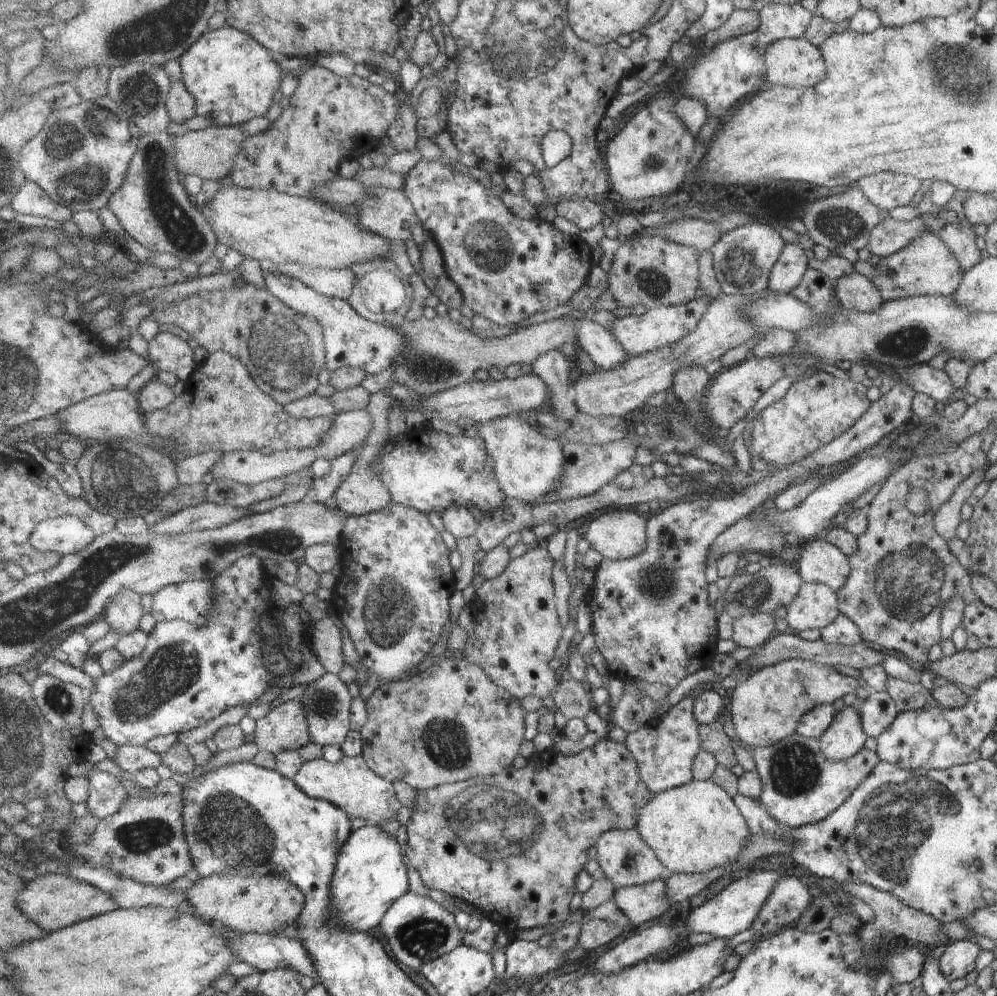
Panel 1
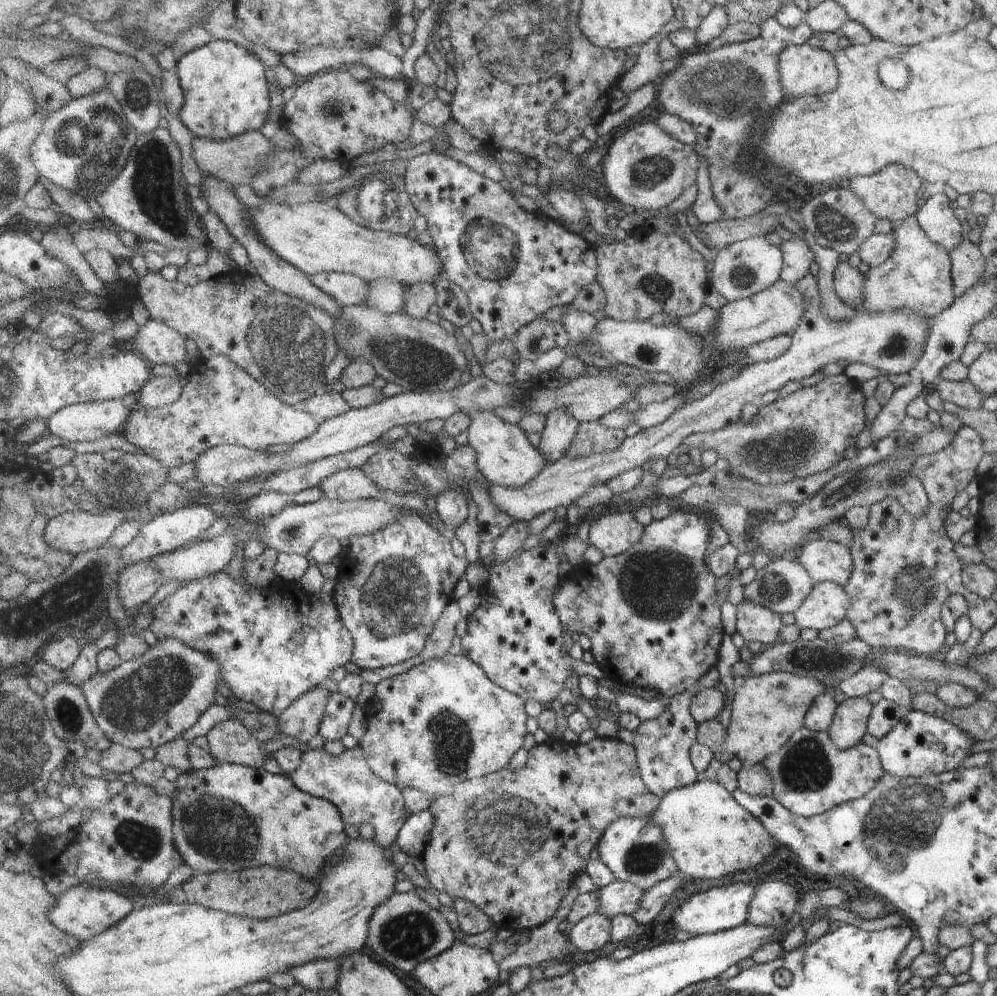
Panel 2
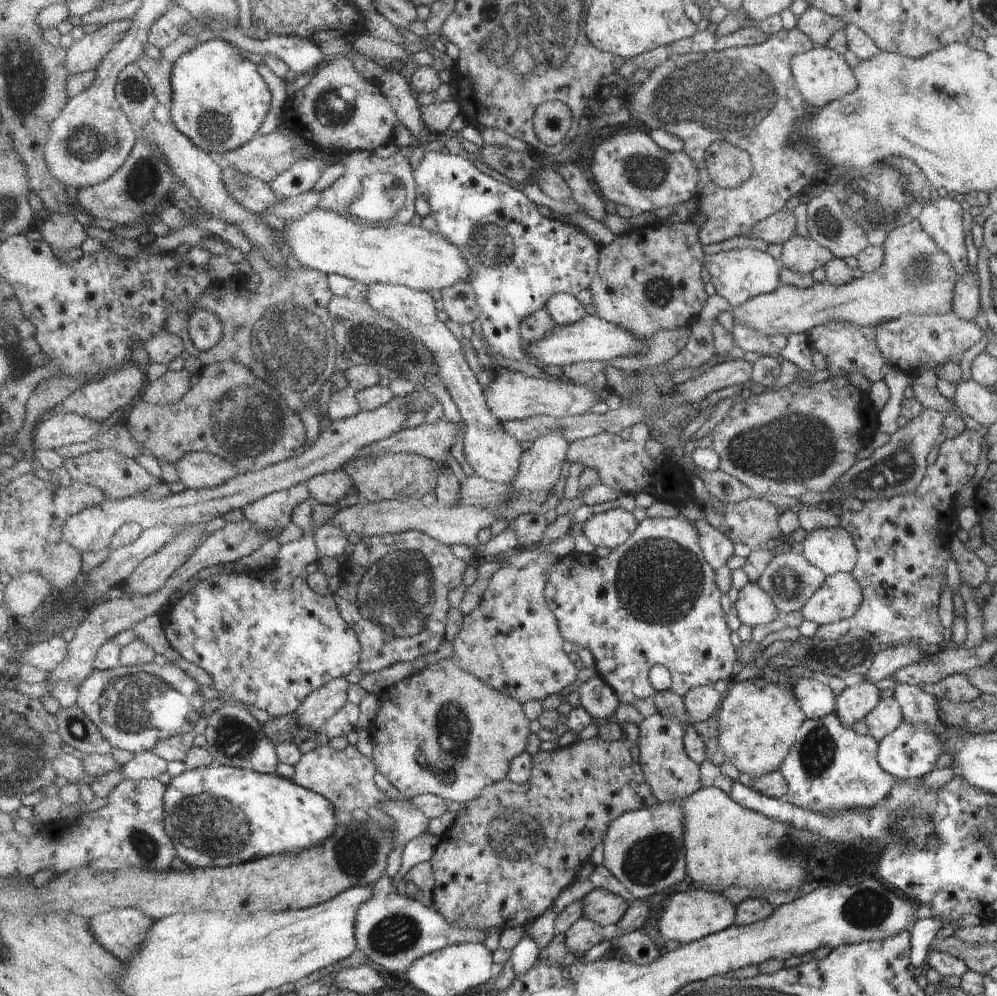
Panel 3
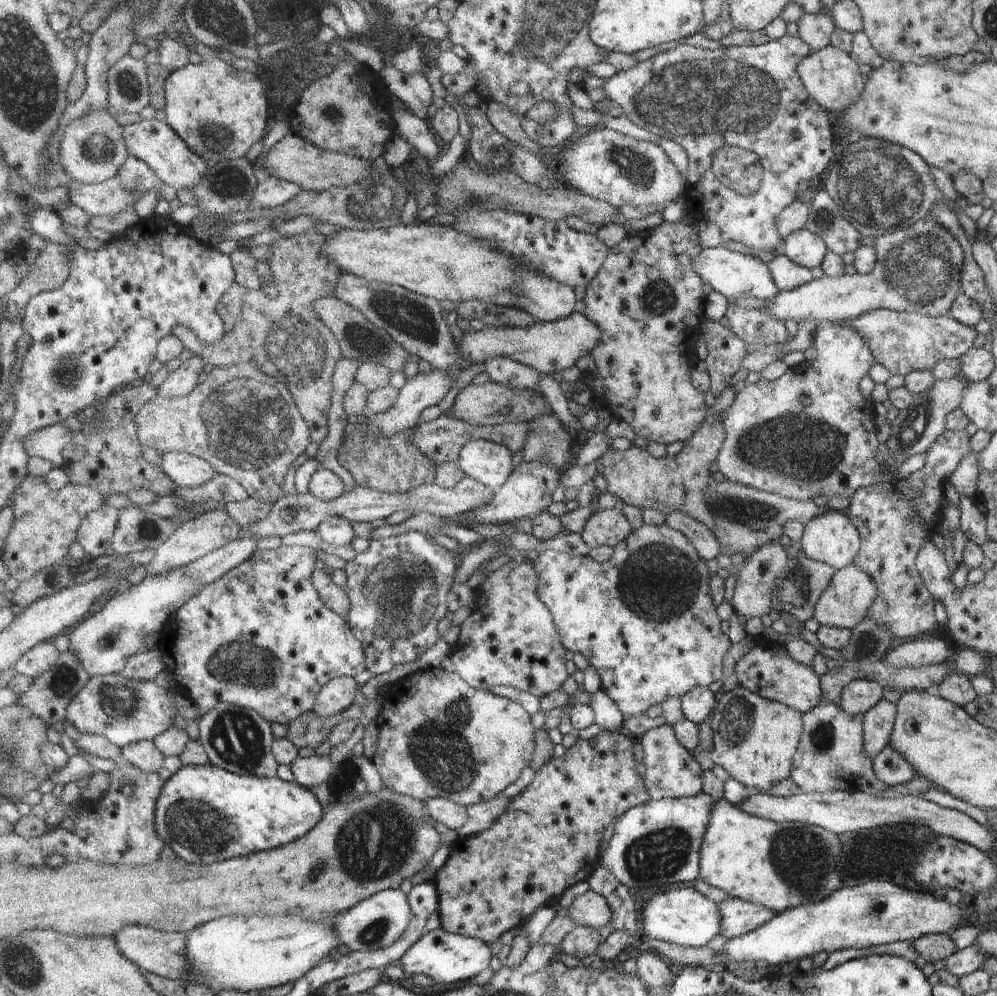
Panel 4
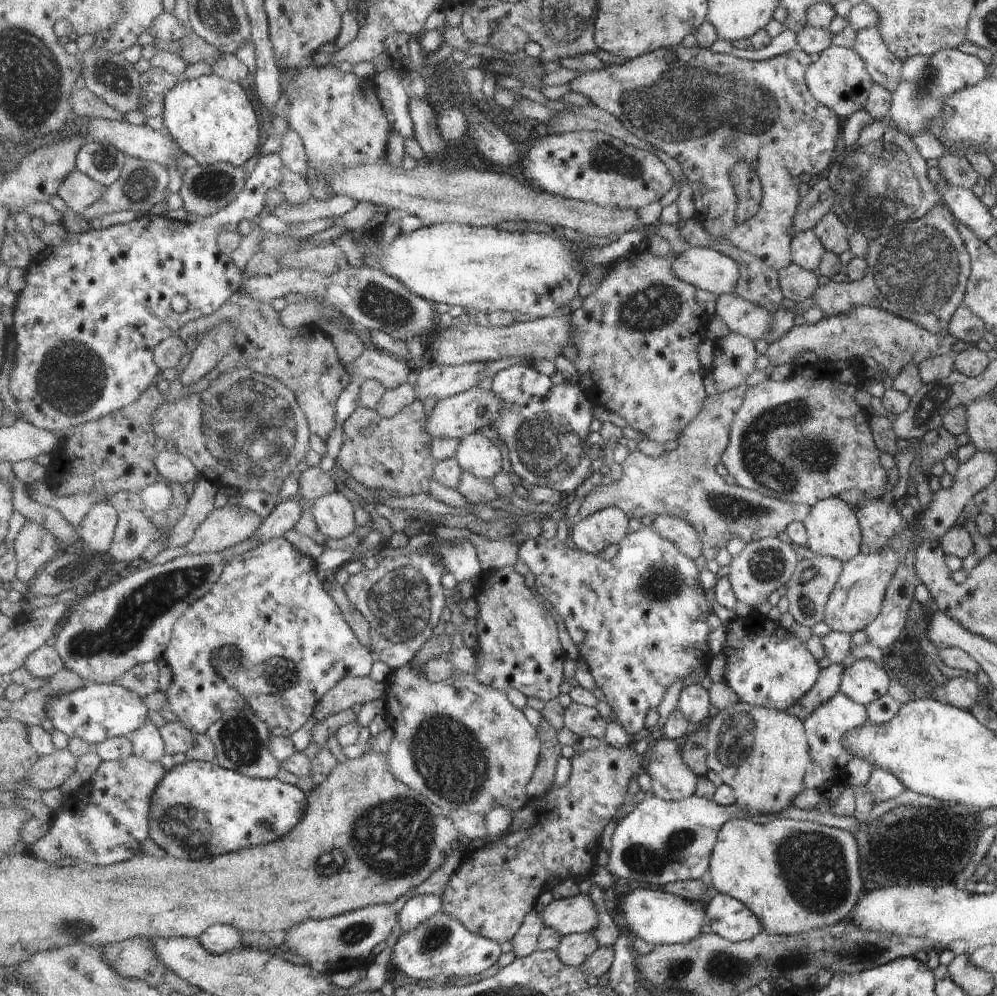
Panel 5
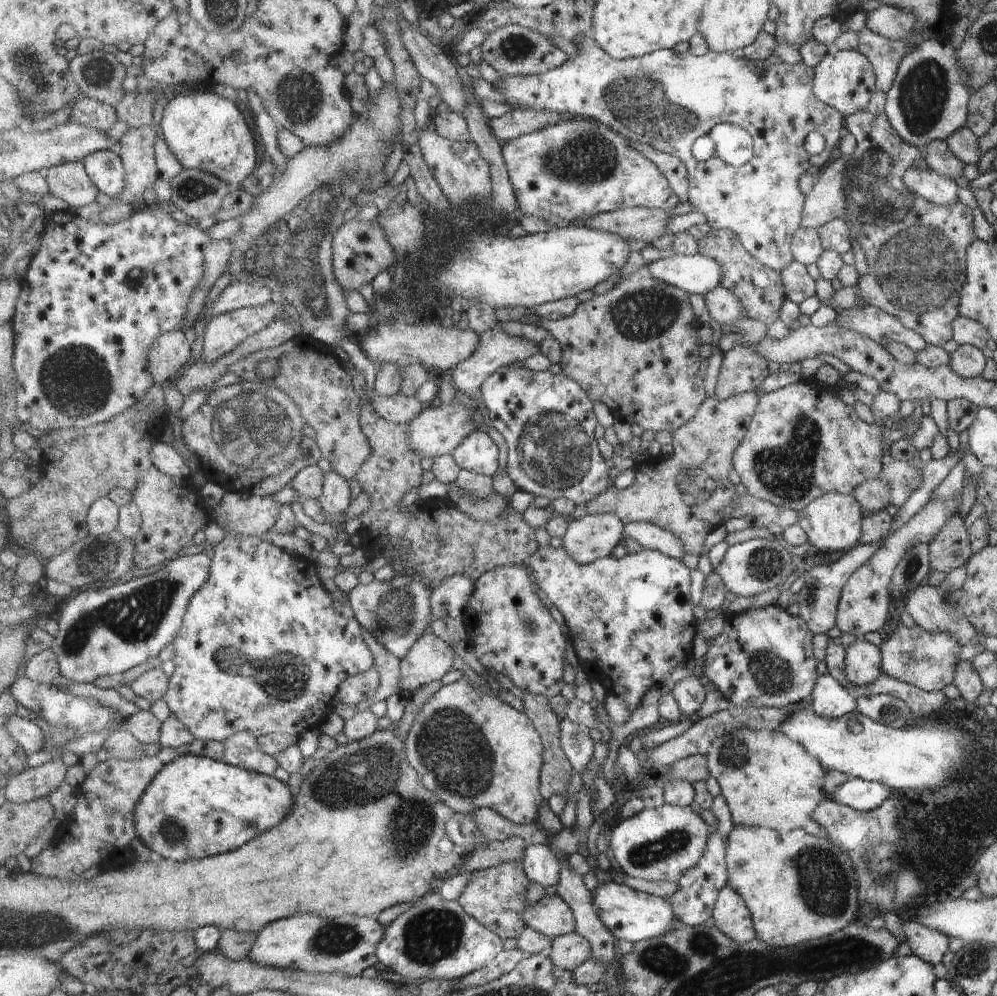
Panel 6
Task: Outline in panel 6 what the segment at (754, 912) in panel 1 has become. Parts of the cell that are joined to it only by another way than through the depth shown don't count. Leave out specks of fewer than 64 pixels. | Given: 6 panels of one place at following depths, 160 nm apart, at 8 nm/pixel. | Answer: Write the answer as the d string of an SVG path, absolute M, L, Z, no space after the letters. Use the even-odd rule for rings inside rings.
M605 879L603 883L591 892L594 898L594 907L600 919L617 940L627 940L634 944L664 935L679 921L669 899L635 890L623 883L617 884L610 879Z

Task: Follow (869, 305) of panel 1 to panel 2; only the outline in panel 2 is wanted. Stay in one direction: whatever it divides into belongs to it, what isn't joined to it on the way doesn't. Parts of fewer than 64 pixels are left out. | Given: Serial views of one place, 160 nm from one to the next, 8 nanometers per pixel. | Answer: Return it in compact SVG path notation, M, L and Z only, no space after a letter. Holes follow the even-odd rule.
M839 262L832 274L834 293L851 309L860 305L863 275L847 262Z

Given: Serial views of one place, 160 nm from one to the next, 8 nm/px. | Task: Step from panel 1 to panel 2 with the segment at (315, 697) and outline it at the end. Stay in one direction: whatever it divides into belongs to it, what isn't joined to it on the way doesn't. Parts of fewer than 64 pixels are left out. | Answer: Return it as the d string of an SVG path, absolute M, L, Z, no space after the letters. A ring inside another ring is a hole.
M339 691L332 693L326 707L326 715L320 724L320 735L326 741L340 741L345 738L347 728L353 720L355 703L356 701L343 696Z

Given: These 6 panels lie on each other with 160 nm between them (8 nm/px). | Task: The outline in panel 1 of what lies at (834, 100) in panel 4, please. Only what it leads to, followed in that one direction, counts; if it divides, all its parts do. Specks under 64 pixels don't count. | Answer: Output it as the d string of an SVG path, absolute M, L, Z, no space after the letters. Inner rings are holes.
M801 37L767 44L762 57L765 80L770 86L811 88L825 78L819 49Z

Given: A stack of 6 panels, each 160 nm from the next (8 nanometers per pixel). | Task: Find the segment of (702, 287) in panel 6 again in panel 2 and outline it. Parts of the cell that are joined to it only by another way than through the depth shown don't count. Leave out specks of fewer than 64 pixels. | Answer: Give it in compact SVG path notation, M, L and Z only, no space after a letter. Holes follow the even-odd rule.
M765 236L749 237L716 250L711 264L710 286L721 294L727 303L741 300L763 291L779 279L781 264L783 261L780 250L769 244Z

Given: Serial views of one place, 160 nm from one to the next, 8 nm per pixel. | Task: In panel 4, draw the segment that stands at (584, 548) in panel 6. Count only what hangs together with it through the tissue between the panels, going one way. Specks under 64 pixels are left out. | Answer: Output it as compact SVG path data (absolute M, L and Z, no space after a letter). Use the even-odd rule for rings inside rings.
M619 508L600 509L586 521L580 534L590 548L611 546L615 548L633 532L629 520Z

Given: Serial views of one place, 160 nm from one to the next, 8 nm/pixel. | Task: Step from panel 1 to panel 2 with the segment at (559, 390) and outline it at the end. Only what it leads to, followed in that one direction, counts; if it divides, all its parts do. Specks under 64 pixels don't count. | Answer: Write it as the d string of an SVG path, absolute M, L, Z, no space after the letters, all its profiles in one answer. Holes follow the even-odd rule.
M556 409L548 415L545 430L537 448L546 456L549 464L567 456L580 422L564 409Z

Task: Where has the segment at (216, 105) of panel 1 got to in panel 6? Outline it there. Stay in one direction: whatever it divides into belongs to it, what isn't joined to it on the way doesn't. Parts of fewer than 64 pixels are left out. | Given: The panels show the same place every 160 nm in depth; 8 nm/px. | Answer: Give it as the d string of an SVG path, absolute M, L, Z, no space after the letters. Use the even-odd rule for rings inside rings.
M209 87L199 92L186 91L169 100L163 107L159 126L167 146L185 169L205 171L234 188L256 170L259 156L253 132L234 103L209 92Z

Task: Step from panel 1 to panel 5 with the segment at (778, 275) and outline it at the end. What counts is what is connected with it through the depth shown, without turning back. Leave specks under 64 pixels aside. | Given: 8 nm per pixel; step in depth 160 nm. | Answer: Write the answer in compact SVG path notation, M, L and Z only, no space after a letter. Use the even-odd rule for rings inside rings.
M813 229L797 231L790 240L790 259L797 266L811 271L818 268L821 257L826 250L821 246Z

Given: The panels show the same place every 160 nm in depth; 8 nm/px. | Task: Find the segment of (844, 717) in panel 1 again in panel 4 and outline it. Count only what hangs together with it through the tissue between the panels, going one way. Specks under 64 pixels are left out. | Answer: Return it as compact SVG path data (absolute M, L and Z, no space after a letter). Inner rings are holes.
M851 679L840 690L839 706L851 716L862 715L882 698L883 688L877 681Z

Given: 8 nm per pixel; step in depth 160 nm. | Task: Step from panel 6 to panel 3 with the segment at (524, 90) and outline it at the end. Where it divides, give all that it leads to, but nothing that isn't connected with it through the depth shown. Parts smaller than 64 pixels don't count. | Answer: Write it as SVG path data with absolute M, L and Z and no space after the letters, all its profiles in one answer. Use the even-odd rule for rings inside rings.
M795 28L788 31L781 29L758 45L706 53L673 54L665 64L650 71L648 79L636 86L633 96L623 93L623 104L632 109L632 118L641 120L648 130L659 128L678 136L684 143L683 150L696 162L699 182L695 205L696 213L705 213L705 224L699 228L700 241L704 245L717 244L733 236L747 236L760 220L783 209L791 196L806 195L803 190L807 193L812 191L813 184L809 182L815 180L820 158L797 133L799 124L811 109L796 89L790 60L813 47L811 39ZM715 141L728 142L750 156L752 175L735 188L721 188L709 178L705 168L705 149Z

